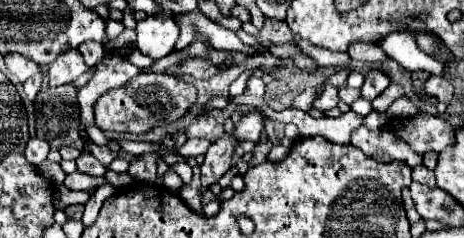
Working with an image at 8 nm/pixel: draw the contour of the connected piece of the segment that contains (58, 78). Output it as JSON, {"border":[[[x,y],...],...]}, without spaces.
{"border":[[[68,50],[66,54],[60,54],[50,66],[48,66],[48,84],[50,88],[70,84],[74,82],[80,74],[88,72],[90,68],[86,66],[82,54],[78,50]]]}

